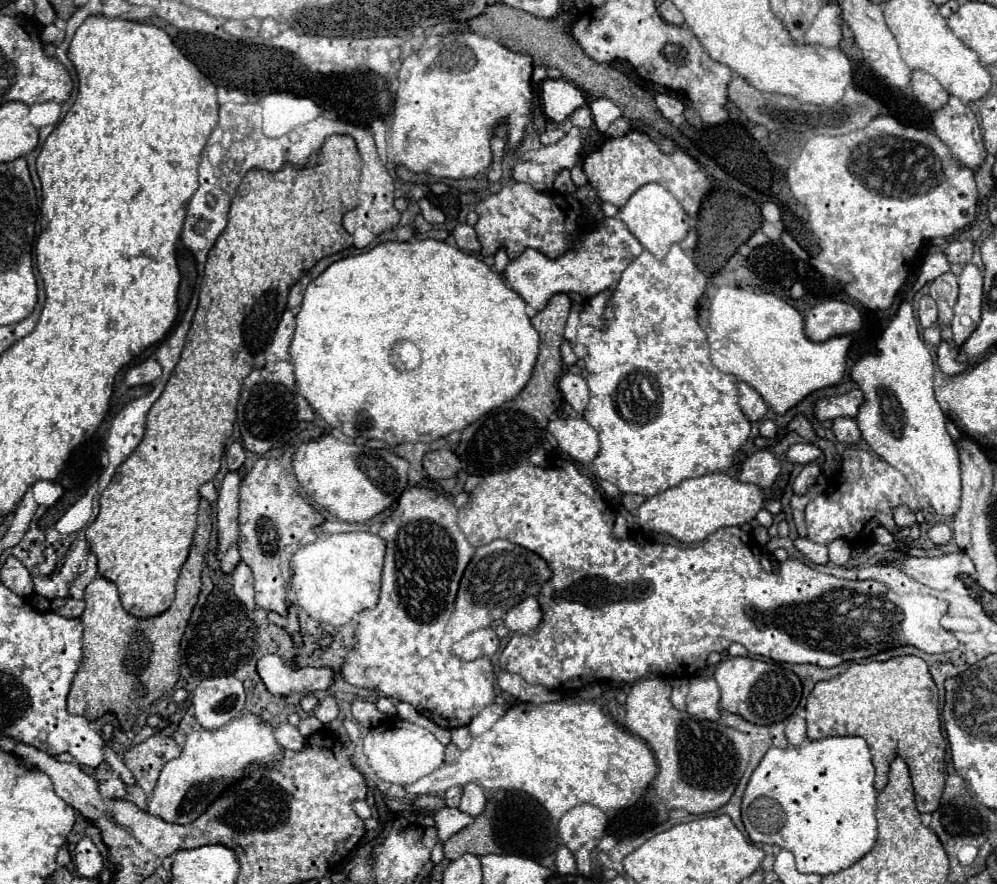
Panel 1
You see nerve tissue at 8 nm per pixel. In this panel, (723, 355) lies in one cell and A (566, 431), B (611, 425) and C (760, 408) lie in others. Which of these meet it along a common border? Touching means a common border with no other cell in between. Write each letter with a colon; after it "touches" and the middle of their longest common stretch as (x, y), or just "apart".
A: apart
B: touches (719, 369)
C: touches (758, 393)

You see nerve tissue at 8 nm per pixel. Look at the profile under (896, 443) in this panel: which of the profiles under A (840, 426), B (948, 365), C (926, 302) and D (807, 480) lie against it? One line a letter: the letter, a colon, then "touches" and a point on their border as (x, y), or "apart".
A: touches (858, 429)
B: touches (935, 365)
C: touches (916, 316)
D: apart

